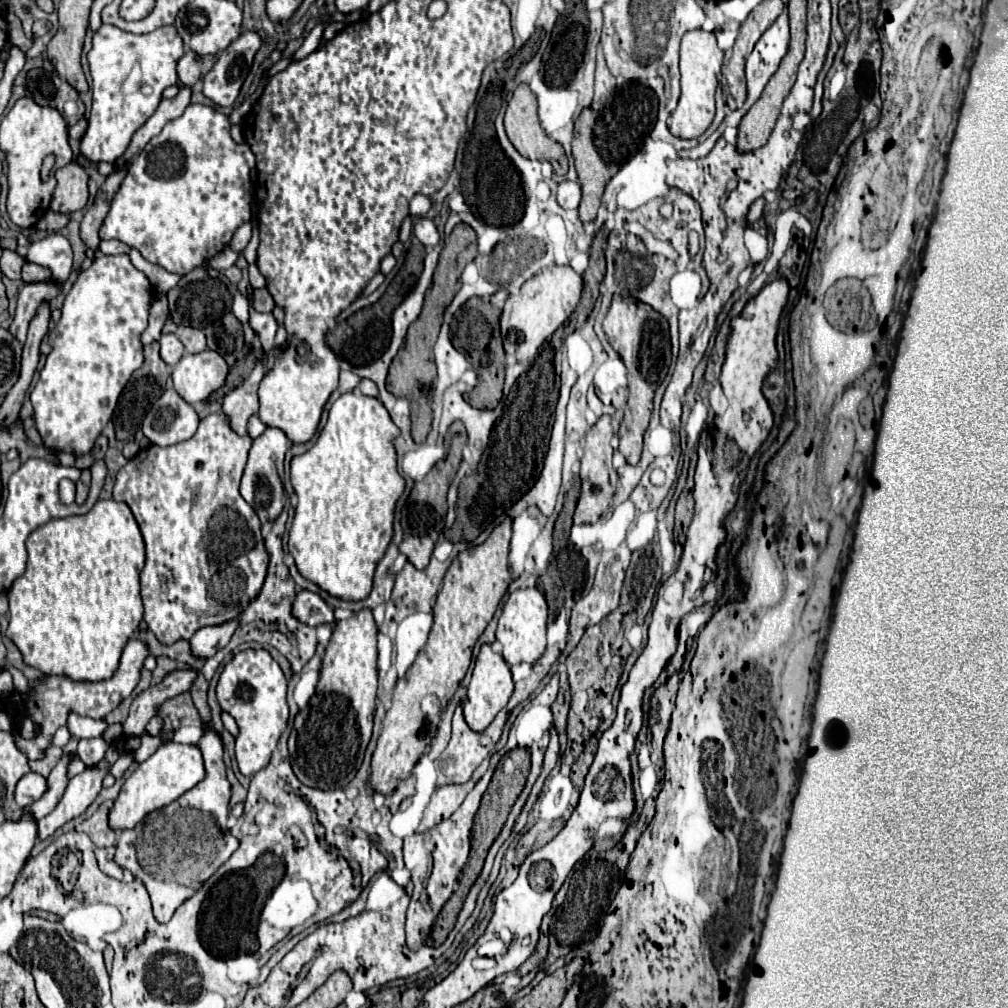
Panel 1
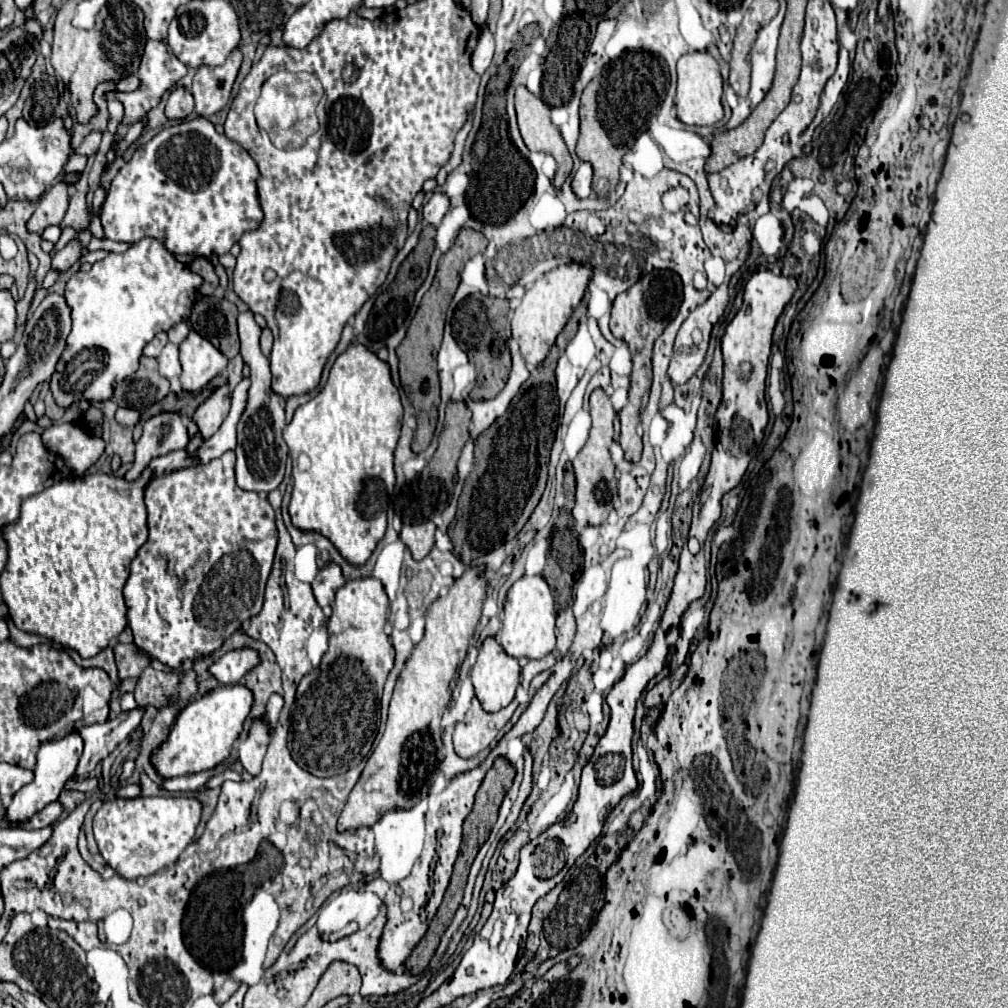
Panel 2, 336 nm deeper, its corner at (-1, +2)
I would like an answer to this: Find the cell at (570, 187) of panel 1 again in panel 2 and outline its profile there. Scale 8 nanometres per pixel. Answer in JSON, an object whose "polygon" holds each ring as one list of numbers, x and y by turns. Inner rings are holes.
{"polygon":[[589,163,579,165,579,169,573,175,571,189,577,199,585,199,591,195,591,165]]}

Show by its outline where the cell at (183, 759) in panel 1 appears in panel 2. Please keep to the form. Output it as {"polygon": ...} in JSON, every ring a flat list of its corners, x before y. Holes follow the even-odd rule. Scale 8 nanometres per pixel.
{"polygon":[[221,685,219,689,185,705,173,721,167,739,151,753,151,765,155,767,157,775,161,779,173,779,217,767,233,751,233,743,243,729,251,703,253,695,247,687]]}

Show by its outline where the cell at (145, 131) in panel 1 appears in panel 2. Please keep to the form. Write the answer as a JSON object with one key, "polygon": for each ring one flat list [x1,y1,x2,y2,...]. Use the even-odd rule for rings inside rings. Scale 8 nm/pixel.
{"polygon":[[63,227,63,229,61,229,61,237,59,237,59,241,55,243,55,247,53,247,53,251,51,251,49,255,53,257,59,249,63,249,63,247,65,247,71,239,75,239,75,237,77,237,77,231,75,231,73,227]]}

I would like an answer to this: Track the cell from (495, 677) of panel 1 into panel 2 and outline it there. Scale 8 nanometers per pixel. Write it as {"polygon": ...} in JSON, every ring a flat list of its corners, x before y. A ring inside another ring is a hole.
{"polygon":[[493,637,483,641,471,671,471,681,475,695,487,713,501,711,513,701,519,685,519,671,517,659,509,657]]}

